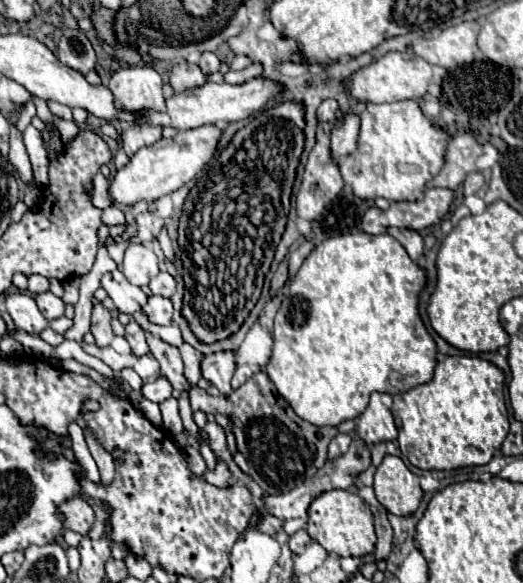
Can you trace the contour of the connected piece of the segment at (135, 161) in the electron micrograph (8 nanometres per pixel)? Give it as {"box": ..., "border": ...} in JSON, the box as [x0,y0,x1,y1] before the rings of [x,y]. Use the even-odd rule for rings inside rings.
{"box":[108,125,224,205],"border":[[[202,125],[196,129],[180,131],[172,139],[160,139],[154,145],[142,147],[130,159],[130,163],[112,177],[108,189],[112,201],[122,205],[134,205],[144,199],[158,199],[162,195],[174,193],[188,181],[192,181],[212,161],[222,133],[224,131],[218,125]]]}

